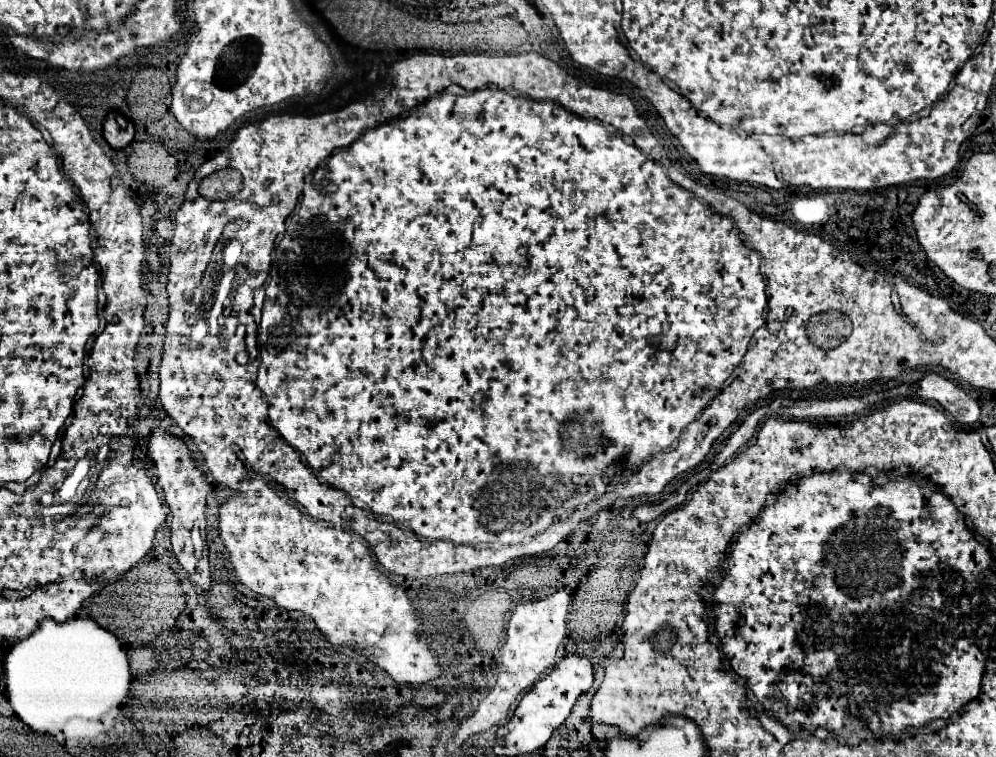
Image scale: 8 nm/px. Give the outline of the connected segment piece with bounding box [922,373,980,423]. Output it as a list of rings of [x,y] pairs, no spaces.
[[[930,373],[924,379],[924,399],[942,403],[942,407],[960,423],[976,423],[980,417],[978,403],[966,395],[960,387],[956,387],[952,381]]]

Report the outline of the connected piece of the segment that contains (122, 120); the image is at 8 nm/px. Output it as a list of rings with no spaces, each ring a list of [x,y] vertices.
[[[110,111],[106,121],[104,121],[104,139],[114,149],[126,147],[134,139],[134,125],[132,125],[132,121],[126,119],[124,115],[118,115],[118,113]]]

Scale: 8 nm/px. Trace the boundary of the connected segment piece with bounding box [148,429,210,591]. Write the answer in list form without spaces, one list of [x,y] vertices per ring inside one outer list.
[[[162,429],[150,437],[148,443],[150,457],[156,465],[156,479],[164,491],[164,499],[170,507],[170,543],[182,569],[188,573],[190,581],[204,591],[210,591],[210,569],[208,569],[208,545],[206,545],[206,495],[210,485],[204,481],[202,473],[196,469],[188,447],[182,439],[166,437]]]

